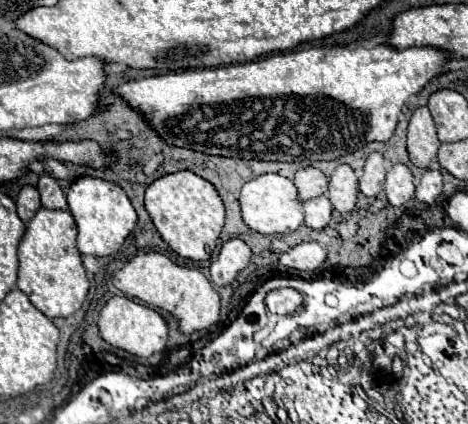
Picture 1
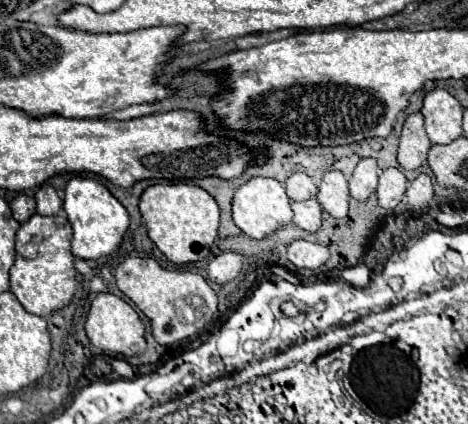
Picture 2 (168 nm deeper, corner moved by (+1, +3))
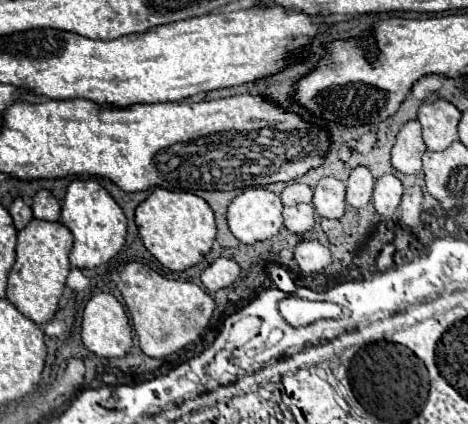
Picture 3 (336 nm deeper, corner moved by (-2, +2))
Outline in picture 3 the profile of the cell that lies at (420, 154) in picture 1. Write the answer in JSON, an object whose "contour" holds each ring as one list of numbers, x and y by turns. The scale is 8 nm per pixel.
{"contour":[[407,121,401,131,397,133,397,139,391,149,391,165,395,171,411,175,421,171,421,155,427,151,423,137,421,137,421,125,419,121]]}

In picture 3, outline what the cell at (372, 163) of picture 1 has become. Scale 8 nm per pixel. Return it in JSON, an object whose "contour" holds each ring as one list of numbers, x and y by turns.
{"contour":[[355,167,347,179,347,203,351,207,365,207,371,201,375,179,367,167]]}

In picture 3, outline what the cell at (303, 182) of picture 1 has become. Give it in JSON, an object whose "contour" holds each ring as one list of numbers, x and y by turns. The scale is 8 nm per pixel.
{"contour":[[289,183,283,193,281,193,281,201,283,205,299,205,299,203,311,203,313,199,313,189,303,185,303,183]]}

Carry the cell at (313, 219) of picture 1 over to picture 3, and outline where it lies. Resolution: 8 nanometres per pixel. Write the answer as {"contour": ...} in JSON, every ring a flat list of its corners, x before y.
{"contour":[[293,205,283,209,283,225,293,233,305,233,313,229,315,209,313,205]]}

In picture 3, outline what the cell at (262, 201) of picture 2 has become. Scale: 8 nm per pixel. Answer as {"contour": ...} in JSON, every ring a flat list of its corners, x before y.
{"contour":[[265,187,241,191,227,207,227,225,237,241,253,245,279,233,283,227,281,197]]}

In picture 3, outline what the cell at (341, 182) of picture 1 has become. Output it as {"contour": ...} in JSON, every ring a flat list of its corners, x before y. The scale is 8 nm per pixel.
{"contour":[[335,177,321,179,313,189,313,207,325,219,341,219,345,213,345,185]]}

